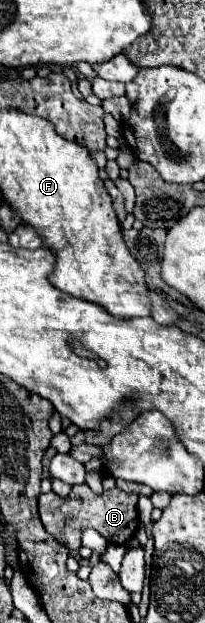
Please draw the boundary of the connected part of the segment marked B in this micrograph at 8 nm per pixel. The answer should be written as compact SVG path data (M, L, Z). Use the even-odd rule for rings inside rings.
M73 486L71 496L61 498L55 492L39 496L39 516L45 530L69 550L81 548L81 534L87 528L97 530L109 544L127 544L137 528L139 528L139 514L137 514L137 494L125 494L119 488L105 490L103 494L95 494L89 486Z

